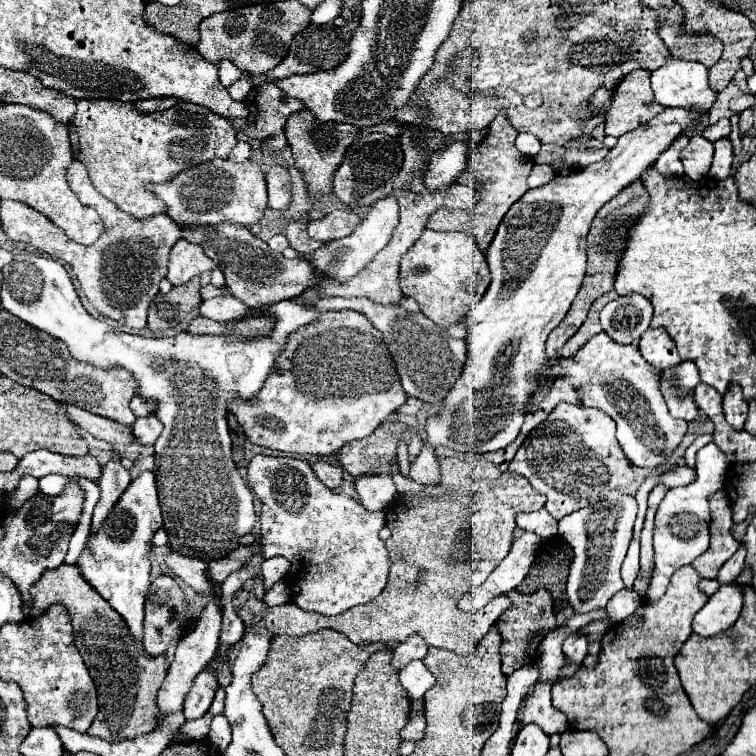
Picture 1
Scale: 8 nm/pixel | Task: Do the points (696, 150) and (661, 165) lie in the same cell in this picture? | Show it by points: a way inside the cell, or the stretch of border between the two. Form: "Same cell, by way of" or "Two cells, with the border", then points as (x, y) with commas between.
Two cells, with the border (684, 176), (684, 167), (683, 163), (681, 163), (680, 160), (680, 154), (683, 152), (683, 149), (687, 147), (690, 139)

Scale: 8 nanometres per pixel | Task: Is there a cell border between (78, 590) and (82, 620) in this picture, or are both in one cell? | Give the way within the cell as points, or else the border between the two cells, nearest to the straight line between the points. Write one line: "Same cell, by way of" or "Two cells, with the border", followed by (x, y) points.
Same cell, by way of (82, 605)

